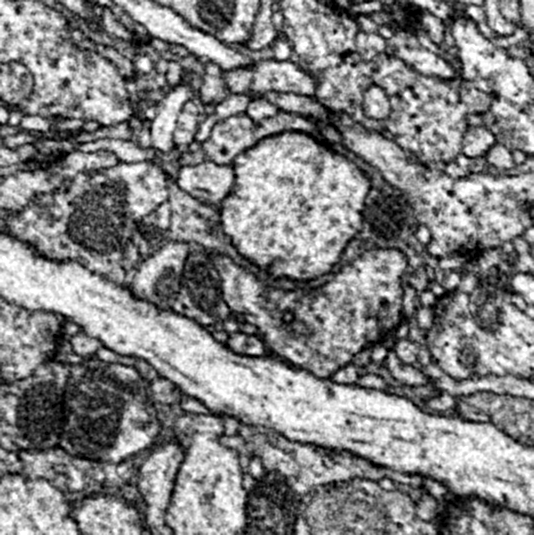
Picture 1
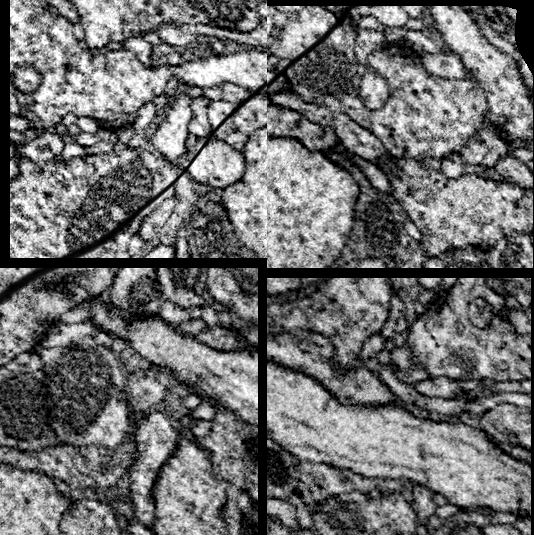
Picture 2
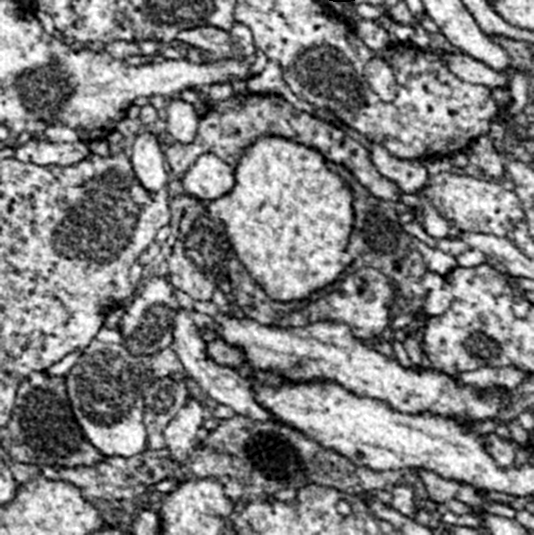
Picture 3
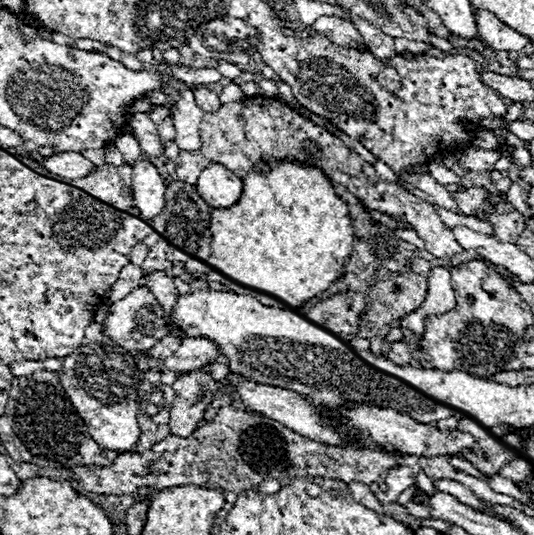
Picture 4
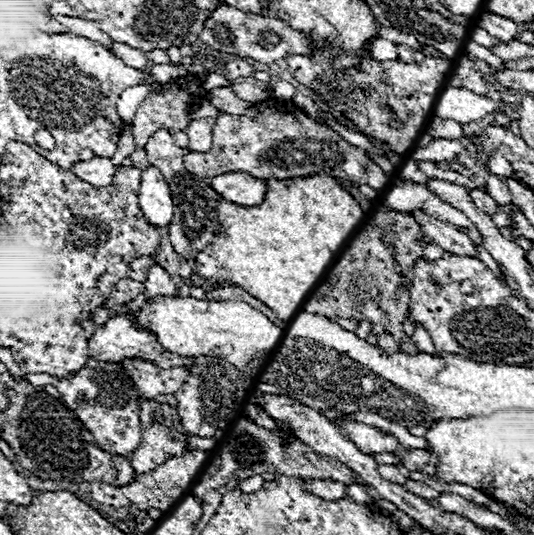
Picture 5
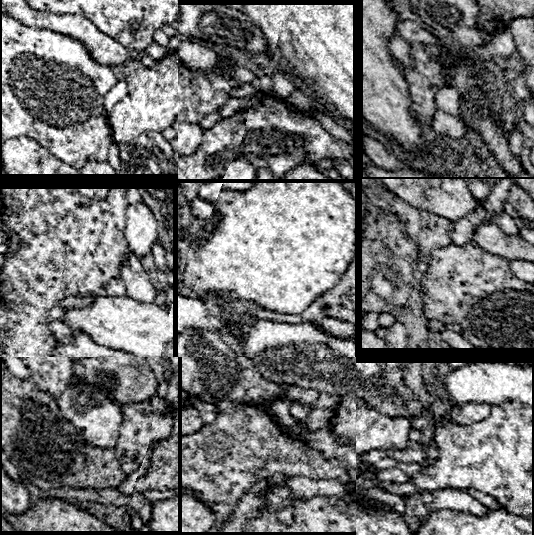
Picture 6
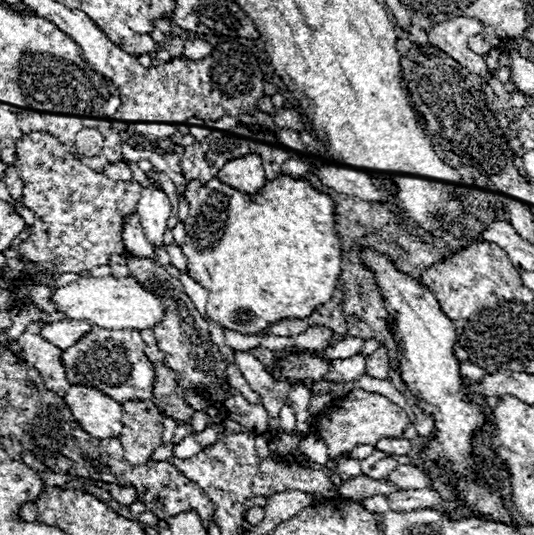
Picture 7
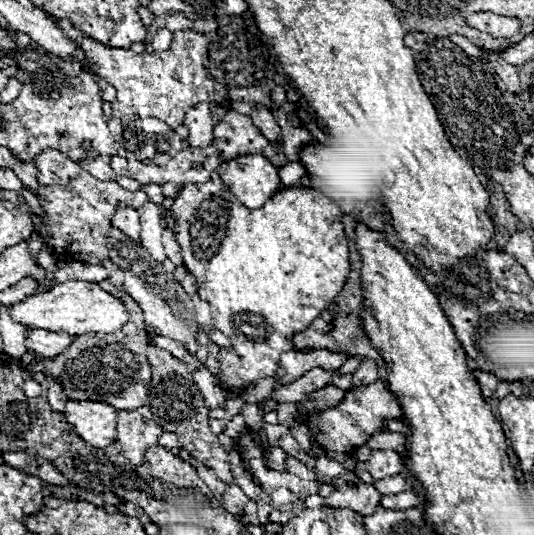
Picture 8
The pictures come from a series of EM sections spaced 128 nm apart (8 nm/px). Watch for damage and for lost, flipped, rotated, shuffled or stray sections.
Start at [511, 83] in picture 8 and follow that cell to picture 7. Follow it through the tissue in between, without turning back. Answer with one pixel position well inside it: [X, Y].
[452, 36]

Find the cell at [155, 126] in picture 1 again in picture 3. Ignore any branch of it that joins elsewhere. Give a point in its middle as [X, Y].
[148, 160]

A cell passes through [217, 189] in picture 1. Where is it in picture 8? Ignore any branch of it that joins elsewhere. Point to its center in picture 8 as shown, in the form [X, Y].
[253, 178]

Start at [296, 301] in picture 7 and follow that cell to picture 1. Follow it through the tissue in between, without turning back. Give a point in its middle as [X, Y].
[294, 206]

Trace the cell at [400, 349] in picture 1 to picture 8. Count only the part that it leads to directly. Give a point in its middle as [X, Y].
[367, 374]

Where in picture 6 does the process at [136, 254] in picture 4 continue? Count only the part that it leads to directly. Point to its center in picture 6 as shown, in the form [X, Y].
[116, 289]

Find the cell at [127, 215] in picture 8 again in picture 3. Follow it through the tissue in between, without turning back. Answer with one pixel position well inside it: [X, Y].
[225, 387]

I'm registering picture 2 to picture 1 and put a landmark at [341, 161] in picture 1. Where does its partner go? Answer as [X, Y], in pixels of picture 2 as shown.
[334, 160]

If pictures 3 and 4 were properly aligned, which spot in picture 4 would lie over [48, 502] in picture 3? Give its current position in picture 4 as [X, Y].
[43, 498]

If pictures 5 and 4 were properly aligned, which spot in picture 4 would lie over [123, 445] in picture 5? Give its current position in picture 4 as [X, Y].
[117, 434]

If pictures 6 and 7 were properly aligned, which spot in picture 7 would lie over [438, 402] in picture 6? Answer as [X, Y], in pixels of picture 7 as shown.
[440, 405]

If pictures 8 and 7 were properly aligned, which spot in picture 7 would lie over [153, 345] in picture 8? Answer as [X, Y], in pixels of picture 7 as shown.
[151, 341]

